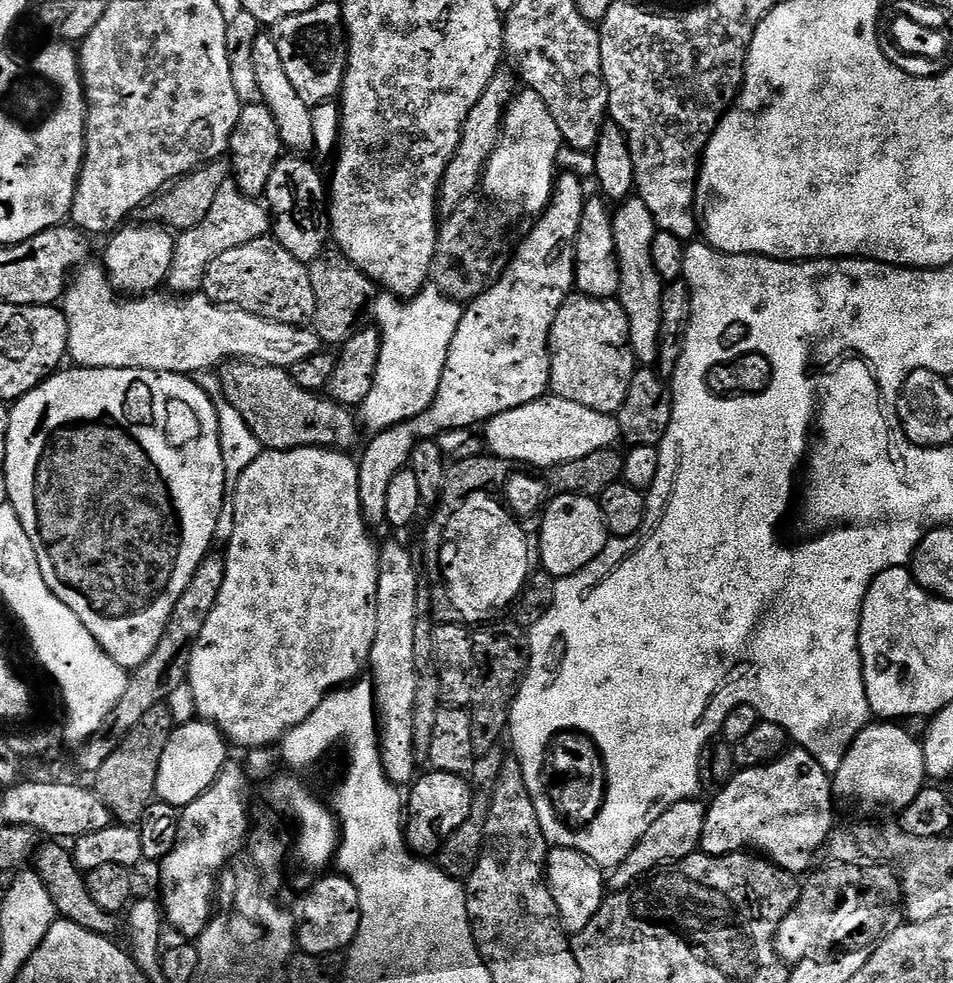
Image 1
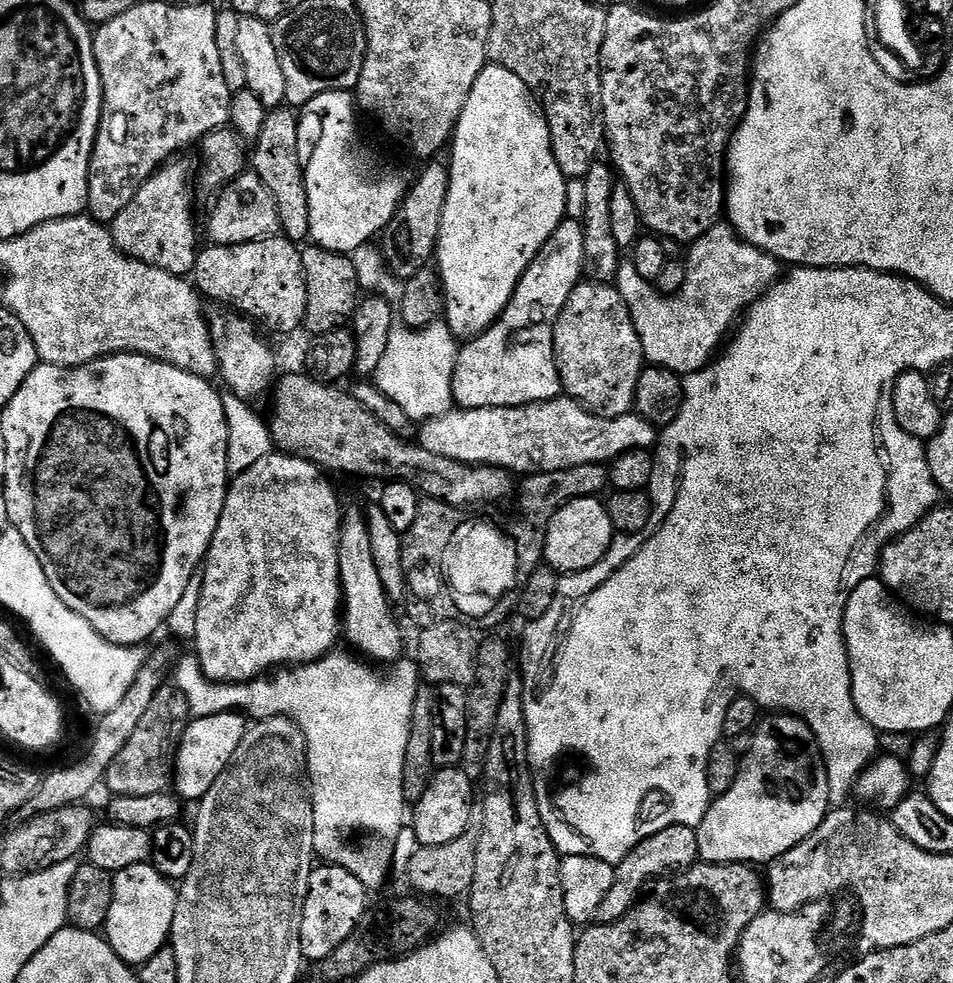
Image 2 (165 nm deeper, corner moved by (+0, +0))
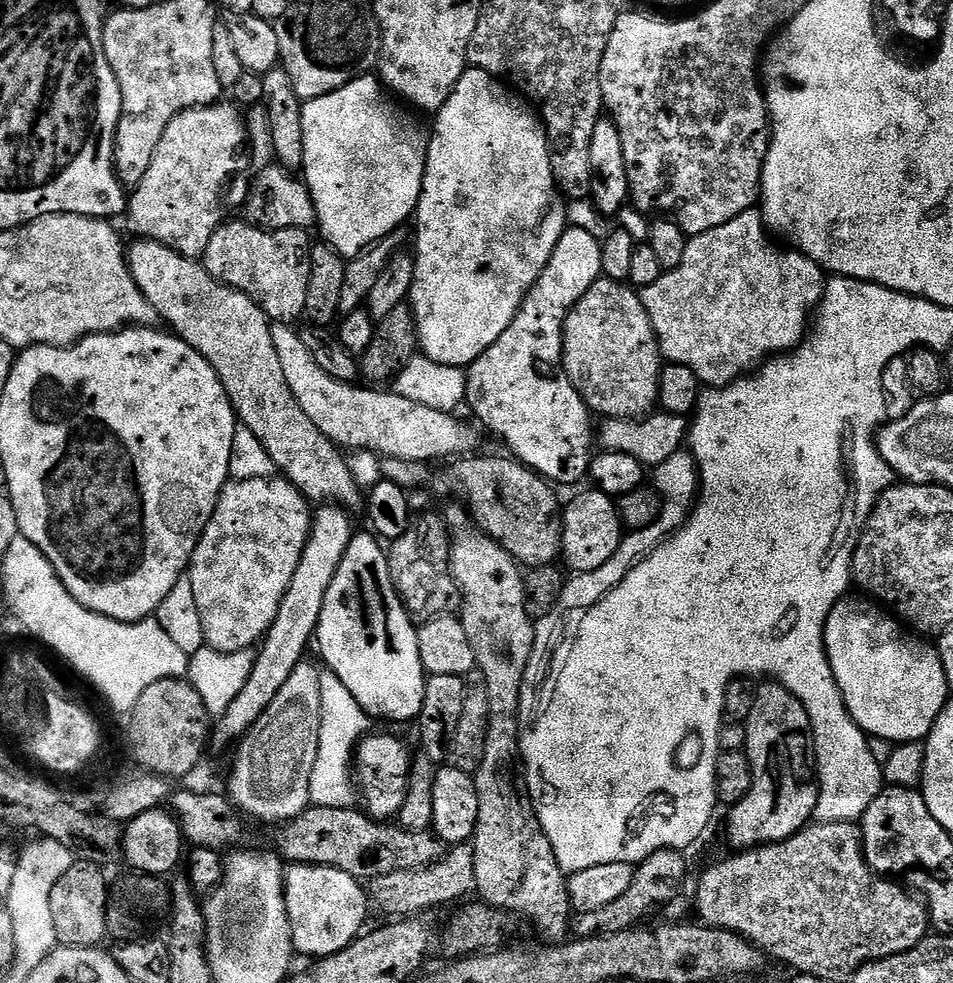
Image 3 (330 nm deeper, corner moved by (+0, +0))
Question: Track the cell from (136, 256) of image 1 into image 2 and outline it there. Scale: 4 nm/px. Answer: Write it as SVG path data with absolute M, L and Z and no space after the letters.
M169 162L160 168L130 198L130 206L118 214L110 225L112 242L131 260L165 268L170 274L187 277L196 265L196 224L192 221L194 184L188 168L180 162Z

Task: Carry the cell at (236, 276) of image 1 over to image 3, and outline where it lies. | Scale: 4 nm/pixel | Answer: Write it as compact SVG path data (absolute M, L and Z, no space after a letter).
M236 220L233 224L221 223L220 227L214 230L210 238L210 246L206 246L202 257L203 266L218 282L237 288L242 294L249 296L266 313L269 321L291 325L296 322L292 320L304 316L306 290L310 286L313 241L308 241L309 233L302 228L270 232L266 228L241 220Z

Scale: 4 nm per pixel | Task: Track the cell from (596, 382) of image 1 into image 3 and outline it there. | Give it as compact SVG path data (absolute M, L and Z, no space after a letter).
M607 278L593 282L564 319L562 367L585 404L593 413L601 412L601 417L634 420L657 407L660 344L637 289Z

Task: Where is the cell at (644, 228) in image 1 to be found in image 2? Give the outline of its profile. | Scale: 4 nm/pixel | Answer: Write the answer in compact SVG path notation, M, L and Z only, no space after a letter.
M724 227L719 229L719 232L721 231L720 264L708 264L704 268L704 317L701 320L695 316L696 308L690 301L676 300L680 298L660 292L653 281L642 278L642 274L638 274L638 270L634 270L632 263L621 263L614 287L622 294L626 306L630 310L630 318L634 322L634 326L638 330L638 338L642 342L644 359L649 365L676 372L682 378L692 372L701 372L706 365L716 359L722 345L729 339L734 325L745 315L746 310L751 308L777 280L781 279L782 265L780 261L763 252L758 246L747 244L736 233L735 228Z

